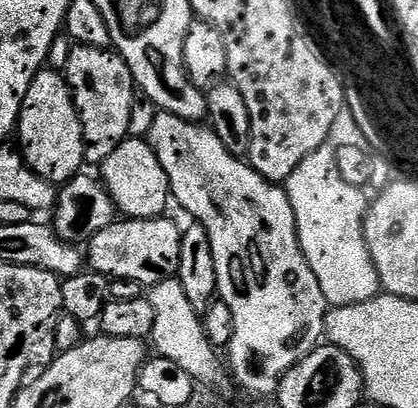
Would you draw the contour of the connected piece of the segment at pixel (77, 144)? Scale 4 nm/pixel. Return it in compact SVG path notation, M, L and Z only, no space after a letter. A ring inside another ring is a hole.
M45 69L39 71L26 93L26 101L22 101L20 110L20 122L18 124L18 150L28 163L28 168L38 177L53 185L63 185L81 174L85 166L84 158L84 134L80 118L76 112L76 102L72 100L72 91L68 88L67 78L61 72Z

